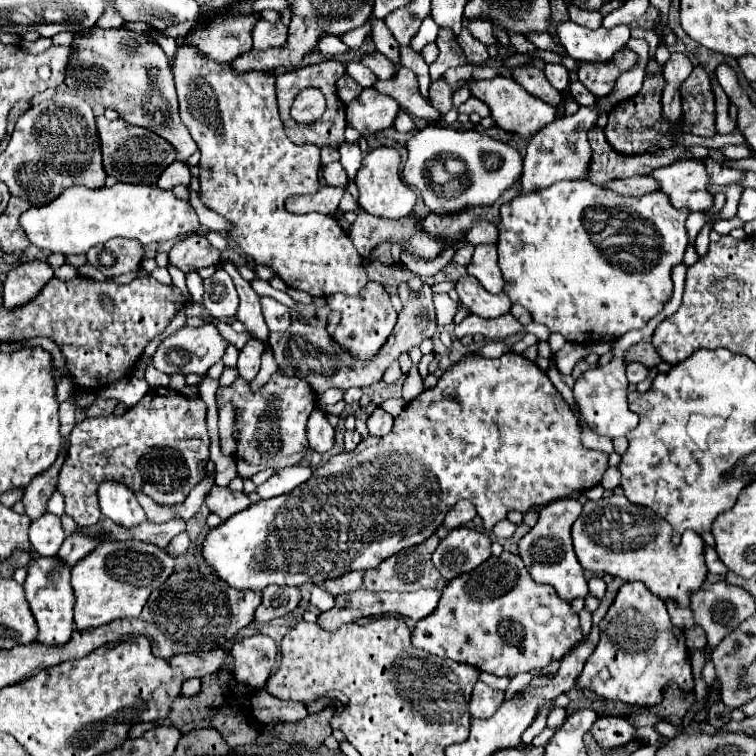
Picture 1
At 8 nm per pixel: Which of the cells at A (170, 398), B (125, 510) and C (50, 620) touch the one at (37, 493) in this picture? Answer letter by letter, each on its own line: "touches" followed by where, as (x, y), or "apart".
A: touches (58, 471)
B: apart
C: apart

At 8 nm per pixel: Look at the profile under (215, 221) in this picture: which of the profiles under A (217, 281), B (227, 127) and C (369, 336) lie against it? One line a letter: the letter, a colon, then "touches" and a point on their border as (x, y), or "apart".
A: apart
B: touches (219, 213)
C: apart

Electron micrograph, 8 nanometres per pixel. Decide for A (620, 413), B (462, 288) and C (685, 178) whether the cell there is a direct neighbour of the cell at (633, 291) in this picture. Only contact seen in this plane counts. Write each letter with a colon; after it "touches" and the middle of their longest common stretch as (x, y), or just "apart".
A: touches (661, 306)
B: touches (508, 296)
C: touches (672, 204)

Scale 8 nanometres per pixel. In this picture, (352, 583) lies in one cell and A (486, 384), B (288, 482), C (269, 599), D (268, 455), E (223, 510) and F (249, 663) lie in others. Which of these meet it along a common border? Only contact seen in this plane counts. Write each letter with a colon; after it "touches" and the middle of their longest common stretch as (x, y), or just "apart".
A: touches (344, 574)
B: apart
C: apart
D: apart
E: apart
F: apart

